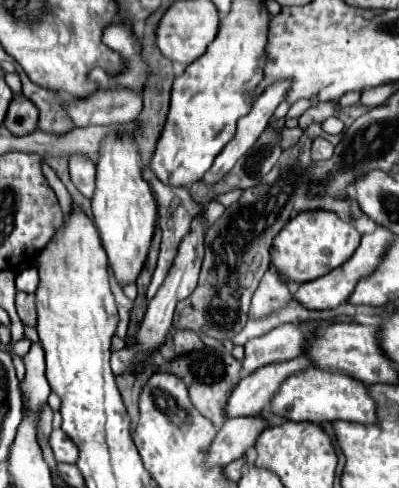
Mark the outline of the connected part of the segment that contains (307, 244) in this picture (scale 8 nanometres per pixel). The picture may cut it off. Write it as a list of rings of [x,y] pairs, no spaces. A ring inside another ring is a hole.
[[[304,211],[298,213],[292,221],[288,221],[288,225],[274,237],[270,255],[272,265],[282,277],[294,283],[306,283],[346,263],[358,245],[360,245],[360,233],[350,223],[344,223],[336,213]]]

